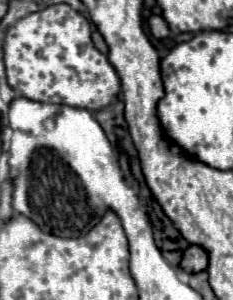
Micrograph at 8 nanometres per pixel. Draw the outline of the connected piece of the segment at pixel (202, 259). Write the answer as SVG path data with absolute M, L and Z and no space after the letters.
M189 246L185 252L183 252L183 260L181 260L181 268L189 274L195 274L195 272L203 272L209 264L209 256L207 252L201 248L201 246Z

